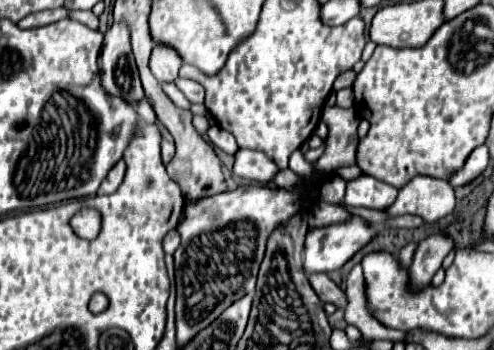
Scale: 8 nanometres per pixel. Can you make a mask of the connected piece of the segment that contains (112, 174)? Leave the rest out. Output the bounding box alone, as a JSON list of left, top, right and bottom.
[97,160,125,196]

